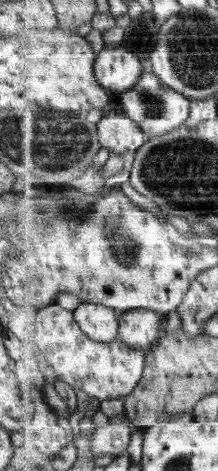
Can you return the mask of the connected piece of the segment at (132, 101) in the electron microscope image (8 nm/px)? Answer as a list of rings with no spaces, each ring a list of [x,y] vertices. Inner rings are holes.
[[[150,71],[144,73],[134,89],[119,93],[118,98],[125,115],[138,122],[146,135],[146,139],[161,136],[180,128],[192,114],[192,101],[189,97],[162,84],[161,79],[153,72],[150,73]]]

